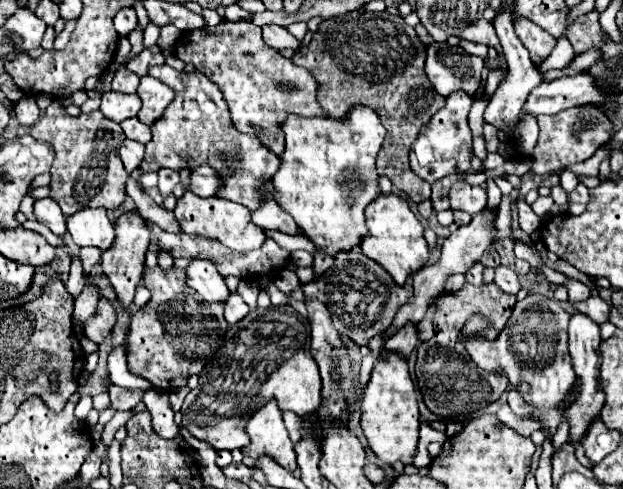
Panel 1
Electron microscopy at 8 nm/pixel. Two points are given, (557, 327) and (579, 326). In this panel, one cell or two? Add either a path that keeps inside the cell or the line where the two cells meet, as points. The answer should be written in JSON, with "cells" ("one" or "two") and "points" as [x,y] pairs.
{"cells":"two","points":[[571,315],[568,327],[568,343],[570,357],[572,358],[572,367],[574,368],[577,377],[576,386]]}

